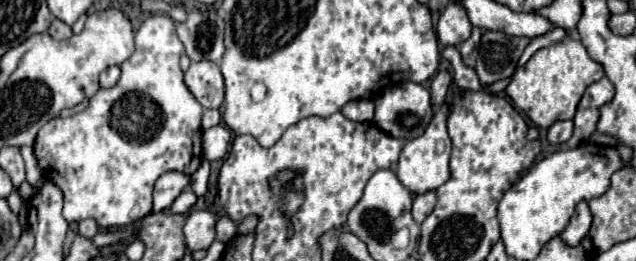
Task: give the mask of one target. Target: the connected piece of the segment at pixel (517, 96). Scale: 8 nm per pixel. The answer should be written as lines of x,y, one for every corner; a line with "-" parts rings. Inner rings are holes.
564,39
560,43
536,51
524,67
516,69
510,85
504,92
514,103
514,107
522,109
532,123
548,129
554,121
572,119
586,87
602,77
604,77
602,65
588,55
588,49
582,45
582,41

